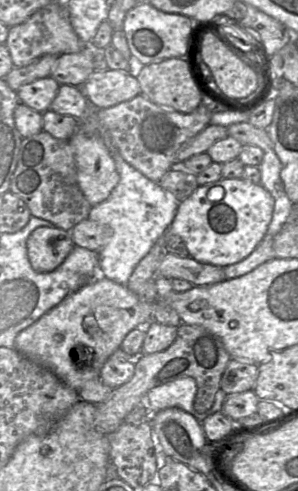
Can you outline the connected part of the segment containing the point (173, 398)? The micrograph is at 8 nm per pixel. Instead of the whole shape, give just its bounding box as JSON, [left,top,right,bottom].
[146,377,227,422]

